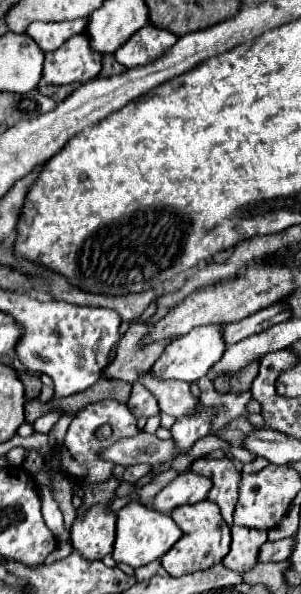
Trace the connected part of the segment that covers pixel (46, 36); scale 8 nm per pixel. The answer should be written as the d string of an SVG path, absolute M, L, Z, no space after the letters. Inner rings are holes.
M75 19L75 21L55 21L55 23L31 23L27 27L27 33L33 37L33 41L39 43L39 47L49 53L55 51L57 47L61 47L61 43L65 43L67 39L71 39L71 35L83 33L85 31L87 21L85 19Z

